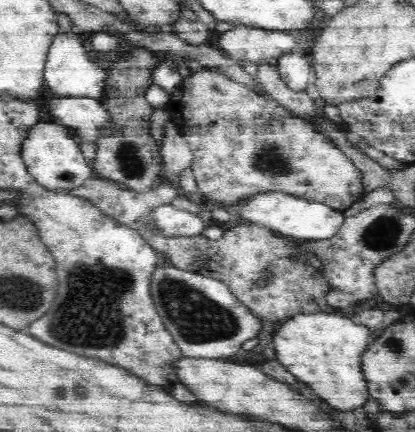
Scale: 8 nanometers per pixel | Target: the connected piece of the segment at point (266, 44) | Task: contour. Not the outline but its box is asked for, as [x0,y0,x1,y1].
[216,24,295,63]

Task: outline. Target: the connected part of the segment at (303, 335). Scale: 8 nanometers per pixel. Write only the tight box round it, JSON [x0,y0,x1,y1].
[271,308,372,412]

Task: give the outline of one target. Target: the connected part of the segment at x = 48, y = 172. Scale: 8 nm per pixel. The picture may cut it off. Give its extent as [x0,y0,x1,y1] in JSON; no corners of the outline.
[20,117,96,191]

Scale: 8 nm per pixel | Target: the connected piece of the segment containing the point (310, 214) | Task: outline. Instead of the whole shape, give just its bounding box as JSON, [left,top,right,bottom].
[240,193,344,239]

